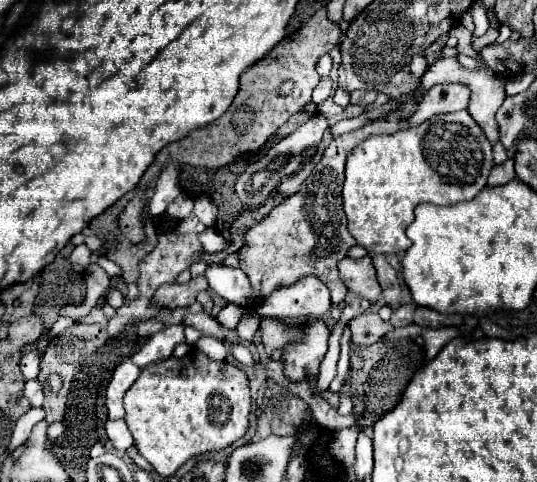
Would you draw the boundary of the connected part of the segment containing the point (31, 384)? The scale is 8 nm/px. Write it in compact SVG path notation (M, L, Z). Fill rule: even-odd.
M28 380L26 386L24 386L24 396L28 398L30 406L42 406L42 400L44 400L42 384L36 382L36 380Z

